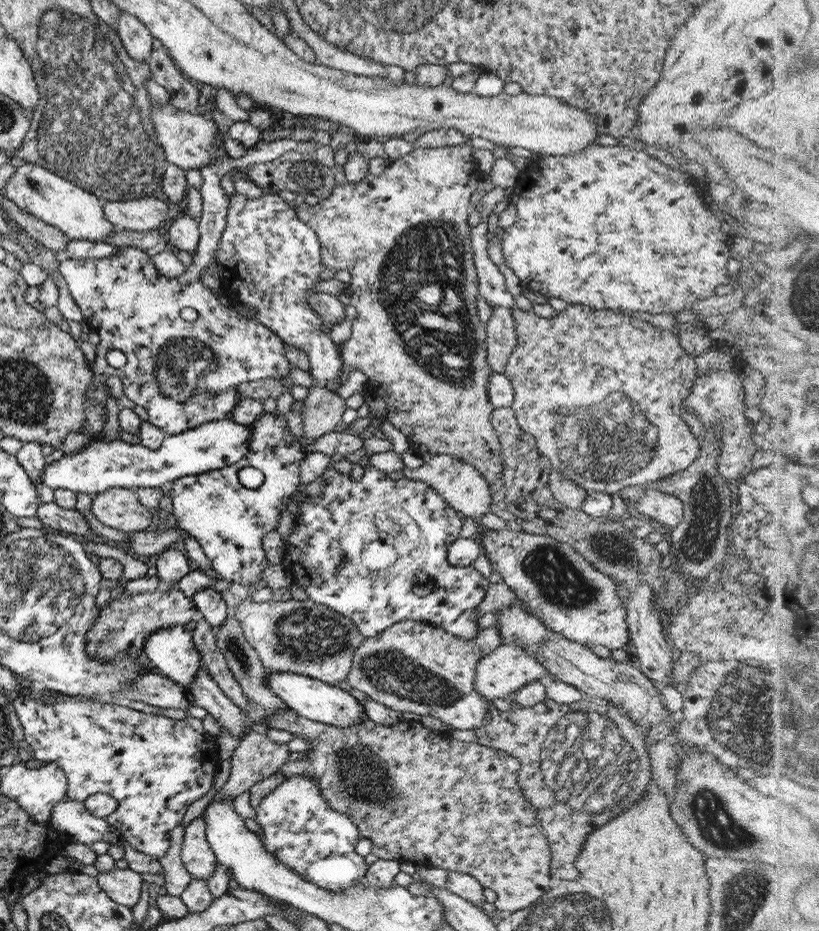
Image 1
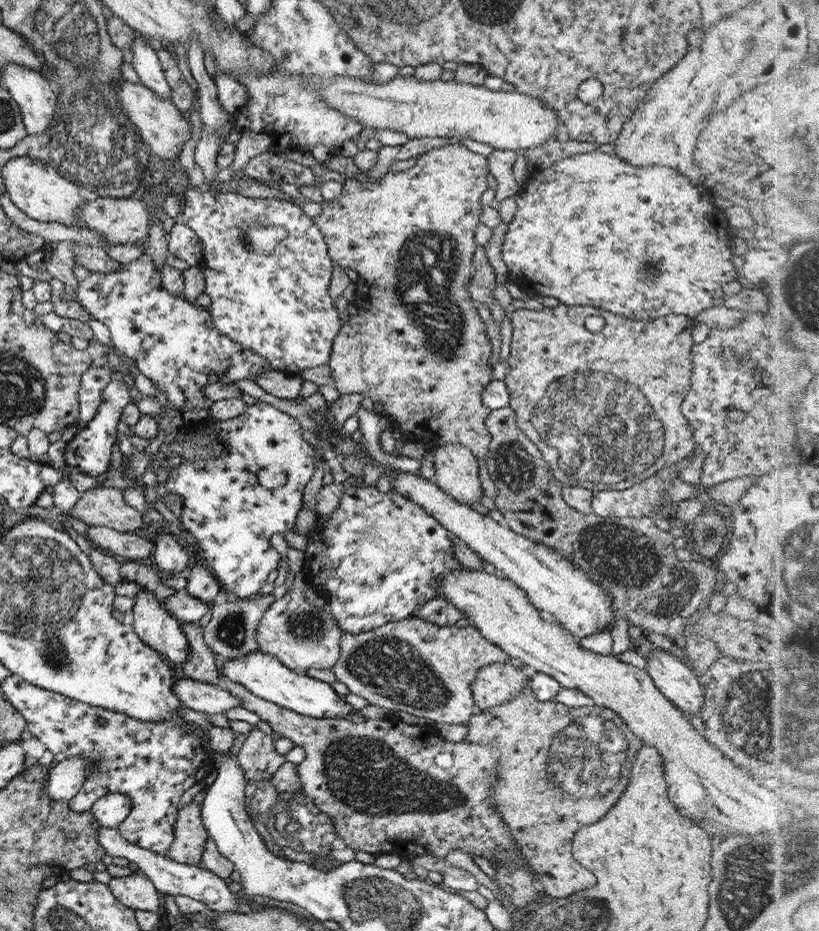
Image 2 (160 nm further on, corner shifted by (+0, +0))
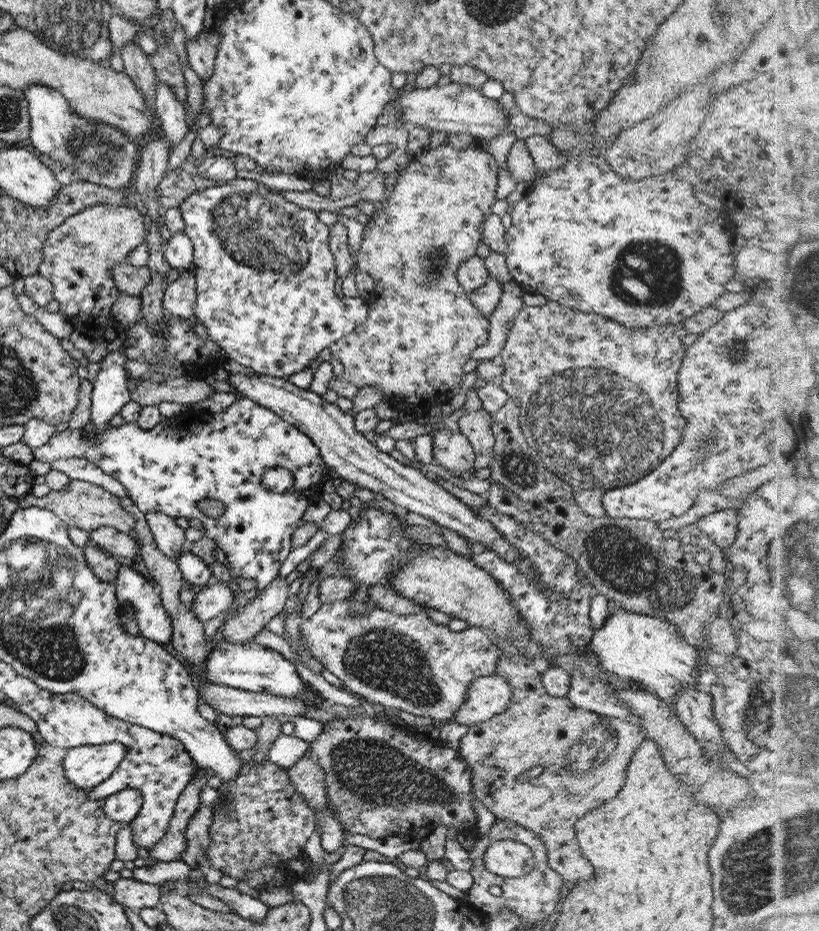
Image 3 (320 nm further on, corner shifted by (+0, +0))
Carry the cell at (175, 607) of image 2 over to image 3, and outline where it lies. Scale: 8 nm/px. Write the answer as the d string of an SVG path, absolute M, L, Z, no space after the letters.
M218 582L208 587L196 589L188 609L203 623L211 618L221 617L235 606L235 594L225 582Z

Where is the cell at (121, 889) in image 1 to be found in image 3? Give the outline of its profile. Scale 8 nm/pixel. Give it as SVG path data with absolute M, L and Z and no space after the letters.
M119 878L113 882L112 898L122 907L137 911L140 908L158 906L160 897L157 885L131 878Z

